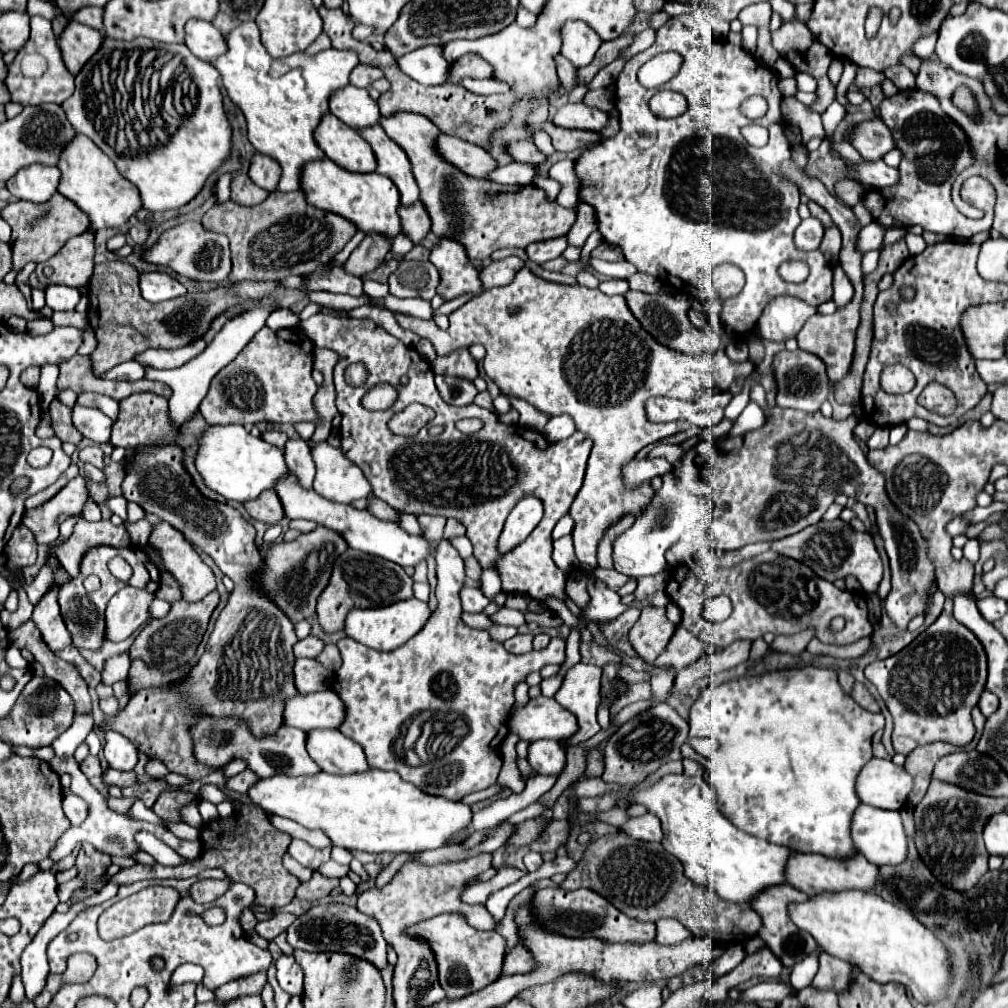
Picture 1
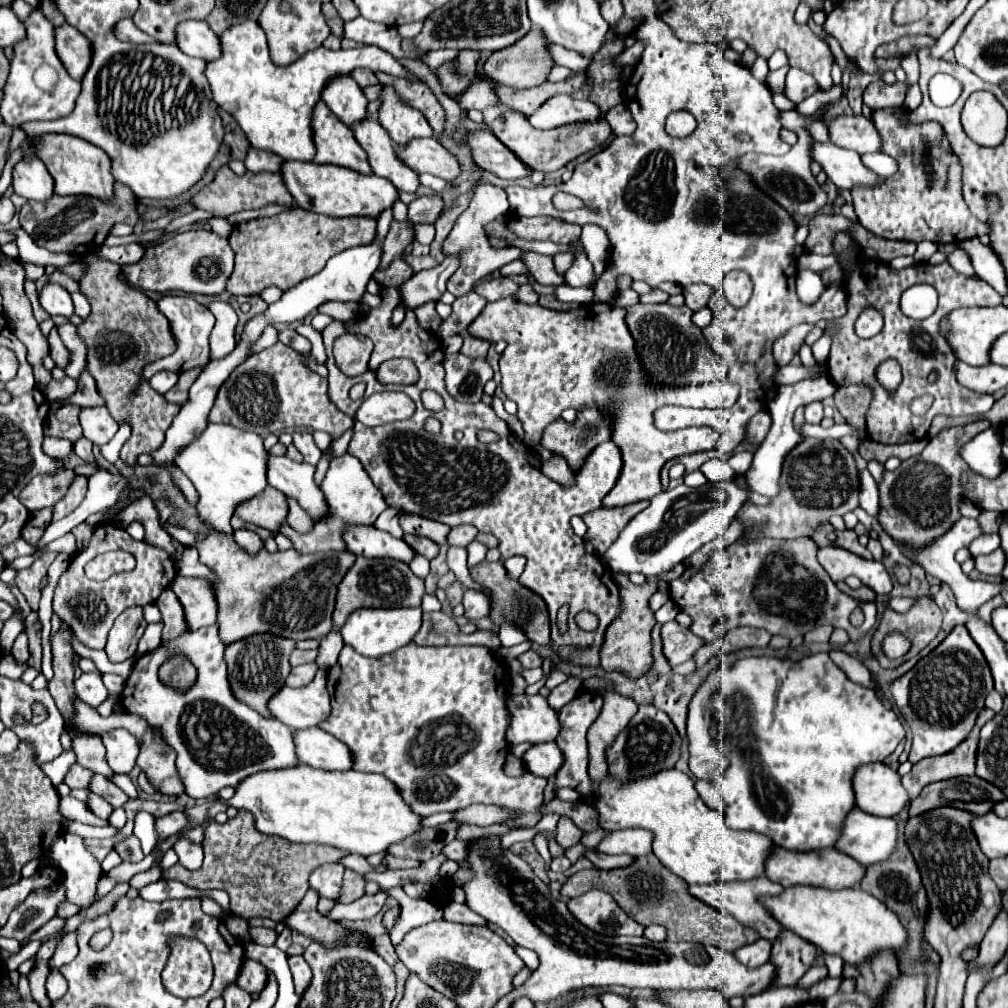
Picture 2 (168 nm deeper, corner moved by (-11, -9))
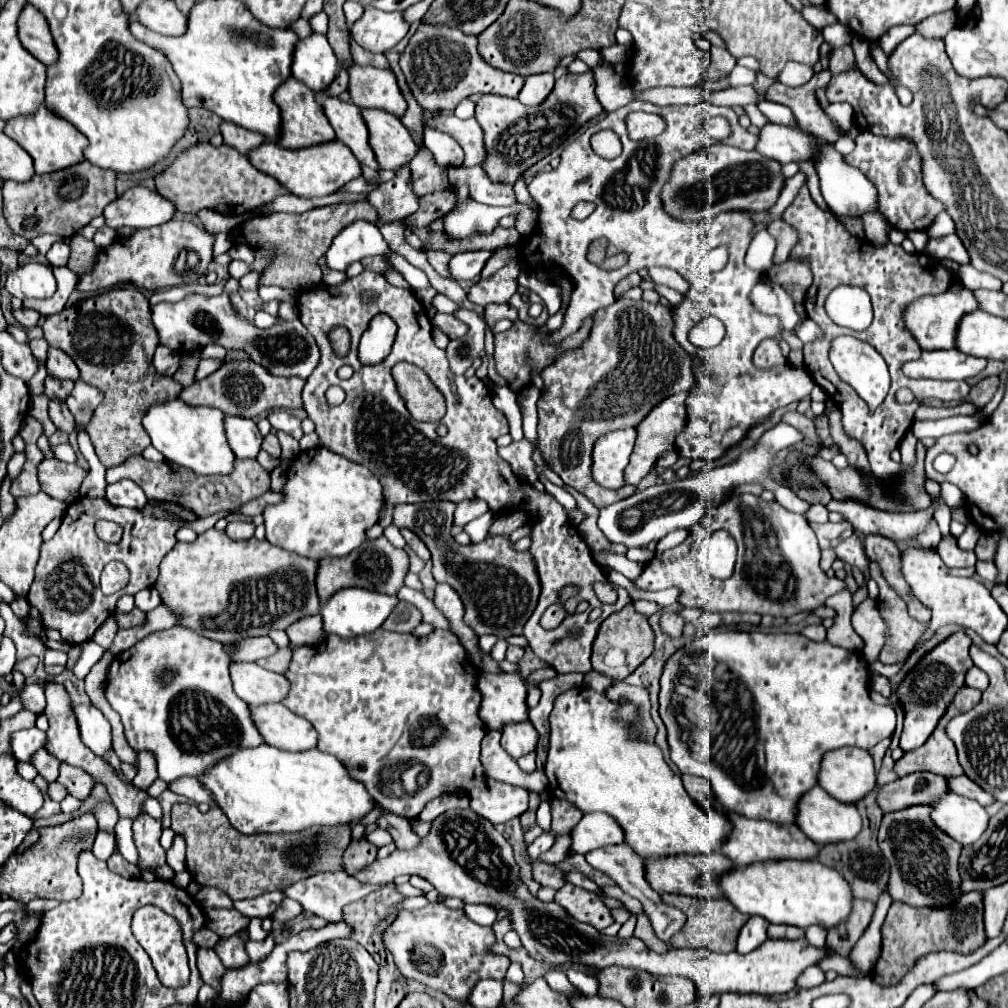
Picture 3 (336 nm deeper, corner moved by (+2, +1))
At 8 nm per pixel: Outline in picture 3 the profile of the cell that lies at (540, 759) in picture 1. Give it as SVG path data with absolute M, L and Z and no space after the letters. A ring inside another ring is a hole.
M530 721L508 723L508 727L502 727L502 747L514 759L520 759L522 755L534 751L536 743L538 743L538 731Z

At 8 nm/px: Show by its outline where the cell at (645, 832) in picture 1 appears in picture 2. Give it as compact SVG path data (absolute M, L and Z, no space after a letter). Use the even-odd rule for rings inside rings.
M623 829L623 831L611 831L609 837L605 837L597 851L607 853L607 855L617 855L617 853L627 853L633 857L639 855L649 855L651 853L651 843L653 833L647 829Z

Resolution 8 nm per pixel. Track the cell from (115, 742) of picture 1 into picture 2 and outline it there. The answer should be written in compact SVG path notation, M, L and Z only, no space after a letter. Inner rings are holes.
M115 729L101 735L103 745L107 749L107 763L115 773L129 773L139 757L139 745L137 739L125 731Z

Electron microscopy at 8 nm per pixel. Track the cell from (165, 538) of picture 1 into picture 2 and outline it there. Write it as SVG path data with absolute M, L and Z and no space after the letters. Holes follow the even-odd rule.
M177 575L169 589L179 597L189 631L217 623L217 597L213 597L213 585L205 579Z

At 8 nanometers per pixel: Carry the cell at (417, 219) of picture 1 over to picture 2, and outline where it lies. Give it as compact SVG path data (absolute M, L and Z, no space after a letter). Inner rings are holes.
M417 197L409 203L409 221L413 223L435 223L441 217L443 211L443 199L433 197Z

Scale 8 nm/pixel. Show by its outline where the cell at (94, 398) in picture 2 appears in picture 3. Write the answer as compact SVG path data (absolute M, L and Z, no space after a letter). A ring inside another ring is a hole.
M48 347L46 367L48 367L48 375L52 375L56 379L72 379L72 381L76 381L80 377L76 363L64 351L54 349L54 347Z

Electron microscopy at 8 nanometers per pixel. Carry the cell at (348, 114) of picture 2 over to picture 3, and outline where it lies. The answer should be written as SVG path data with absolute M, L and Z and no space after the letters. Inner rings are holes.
M312 33L296 45L292 55L292 75L308 85L314 93L324 91L338 73L338 59L320 33Z

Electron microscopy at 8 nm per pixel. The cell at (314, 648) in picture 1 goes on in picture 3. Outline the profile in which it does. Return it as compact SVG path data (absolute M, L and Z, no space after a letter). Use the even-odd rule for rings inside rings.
M252 637L252 639L240 639L234 641L232 659L234 661L258 661L262 657L270 657L278 651L274 641L270 637Z

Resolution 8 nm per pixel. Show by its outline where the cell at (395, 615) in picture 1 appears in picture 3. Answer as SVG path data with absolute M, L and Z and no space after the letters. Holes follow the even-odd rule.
M348 587L344 591L338 591L332 599L328 599L328 603L322 605L320 615L324 619L324 631L340 635L340 637L358 637L358 635L372 633L386 621L386 617L392 613L392 607L396 603L398 603L396 597L364 591L360 587L356 589Z

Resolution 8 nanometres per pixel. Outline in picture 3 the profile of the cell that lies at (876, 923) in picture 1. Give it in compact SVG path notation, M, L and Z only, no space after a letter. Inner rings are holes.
M784 859L784 863L756 863L756 867L744 867L732 871L732 875L720 875L720 889L724 897L746 915L760 915L770 923L796 925L806 929L816 923L826 929L844 921L852 909L852 895L848 883L824 867L820 861L796 863L796 859Z

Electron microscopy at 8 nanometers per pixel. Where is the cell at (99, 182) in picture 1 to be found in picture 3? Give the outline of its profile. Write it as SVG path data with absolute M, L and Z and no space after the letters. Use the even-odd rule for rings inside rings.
M44 103L40 105L40 111L32 115L18 115L16 119L8 119L4 133L28 151L28 155L34 159L34 167L38 175L60 171L84 161L82 151L88 145L88 139L74 125L66 123L66 119L60 119L56 113L48 111Z

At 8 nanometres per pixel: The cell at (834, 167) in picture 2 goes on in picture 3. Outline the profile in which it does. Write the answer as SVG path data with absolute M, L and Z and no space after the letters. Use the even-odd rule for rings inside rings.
M768 123L760 129L754 151L760 151L760 155L786 165L790 161L812 161L816 147L814 141L798 129Z

